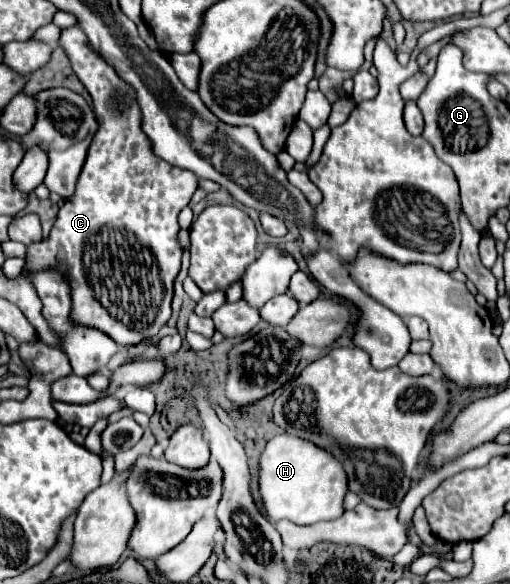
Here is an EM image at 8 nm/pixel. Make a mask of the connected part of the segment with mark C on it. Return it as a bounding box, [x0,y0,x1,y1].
[23,27,197,345]

